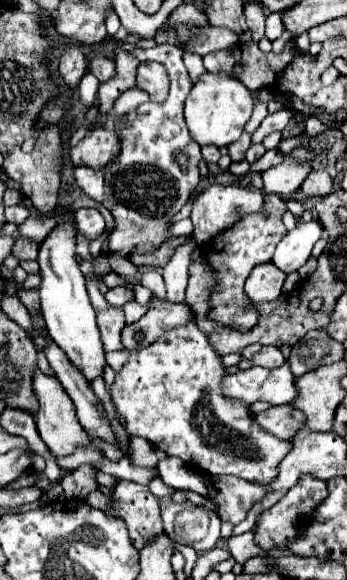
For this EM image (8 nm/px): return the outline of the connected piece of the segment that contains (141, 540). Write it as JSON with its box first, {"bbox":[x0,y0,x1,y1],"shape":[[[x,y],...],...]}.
{"bbox":[112,481,162,551],"shape":[[[120,481],[114,489],[112,505],[114,505],[112,515],[124,519],[130,539],[138,551],[146,547],[150,539],[162,535],[158,497],[150,495],[148,487],[136,485],[132,481]]]}

